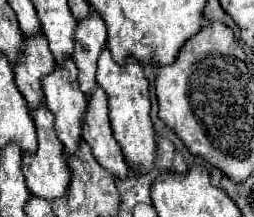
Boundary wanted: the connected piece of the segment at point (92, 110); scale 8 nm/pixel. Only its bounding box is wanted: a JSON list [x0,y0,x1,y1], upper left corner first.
[83,88,127,178]

